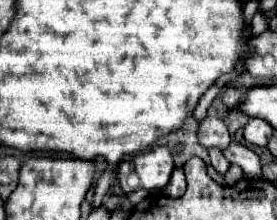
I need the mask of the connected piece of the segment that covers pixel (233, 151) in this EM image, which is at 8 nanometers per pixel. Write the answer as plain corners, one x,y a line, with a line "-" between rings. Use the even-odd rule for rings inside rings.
232,141
222,153
224,153
224,157
226,157
232,165
242,167
244,177
258,179
258,155
256,155
250,147

